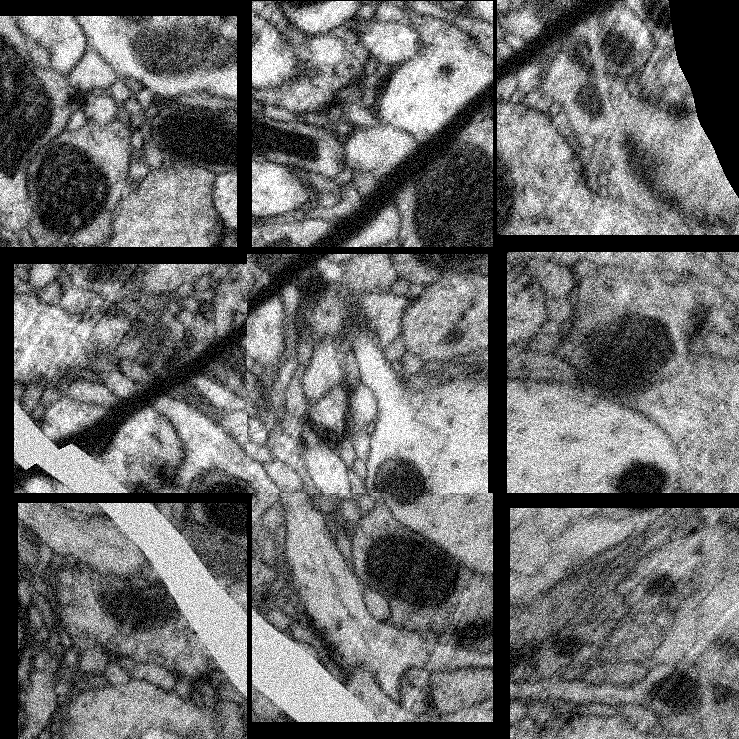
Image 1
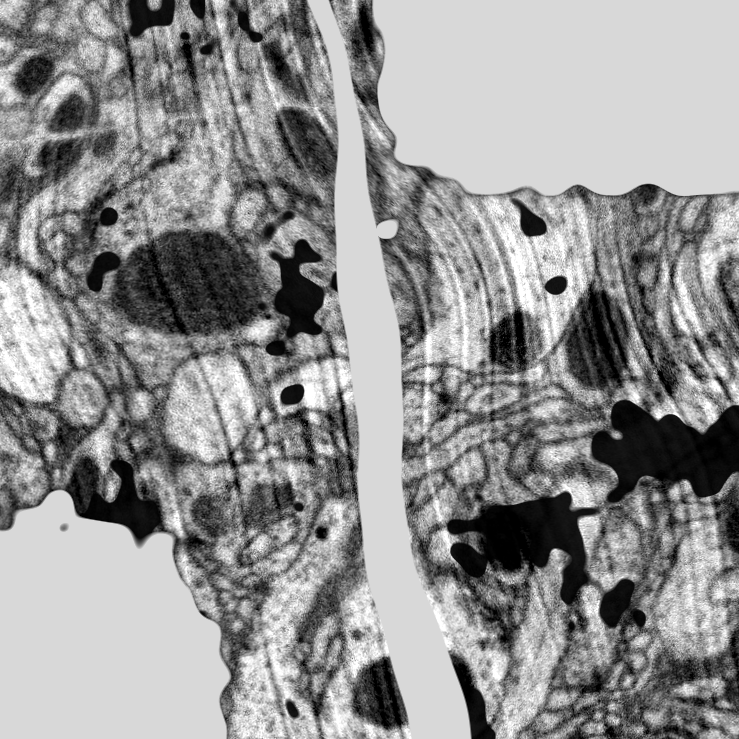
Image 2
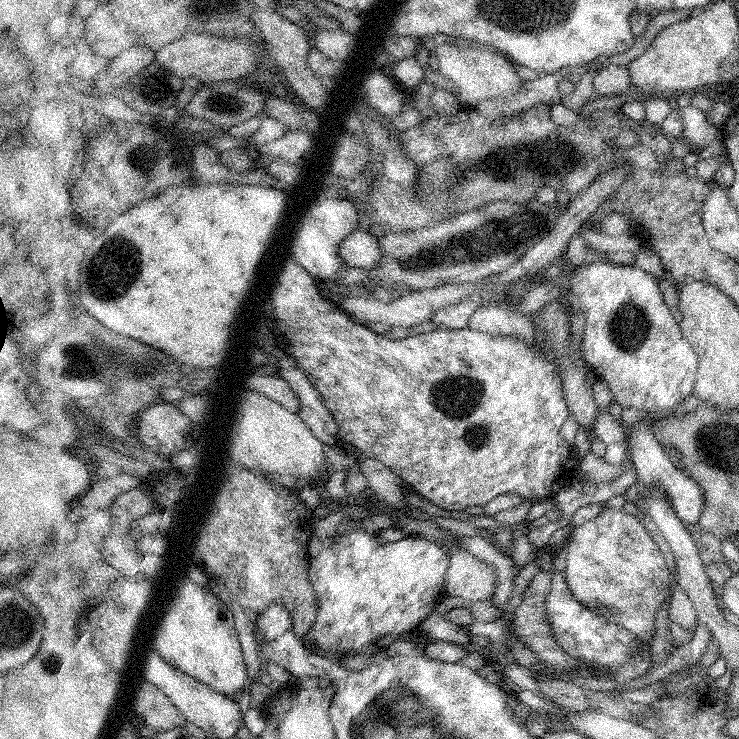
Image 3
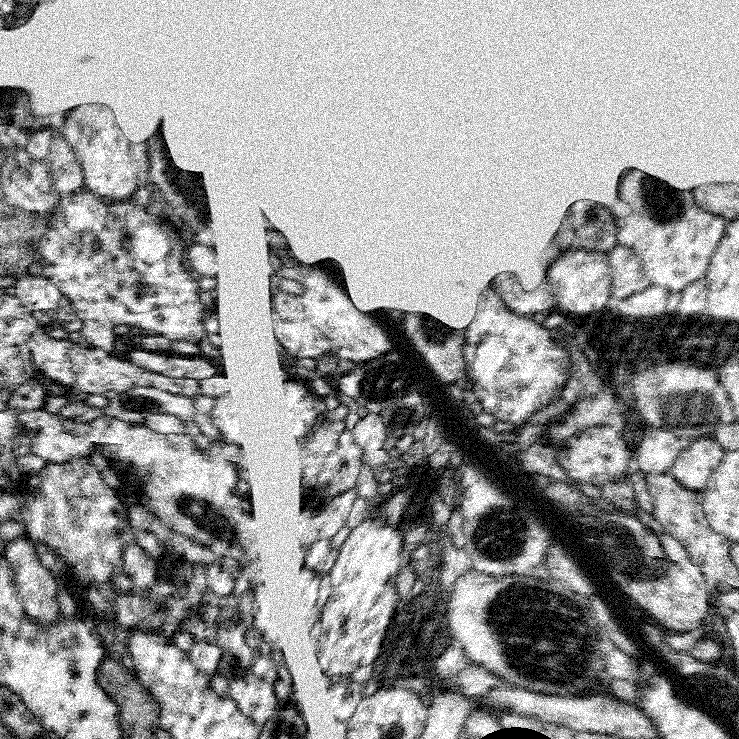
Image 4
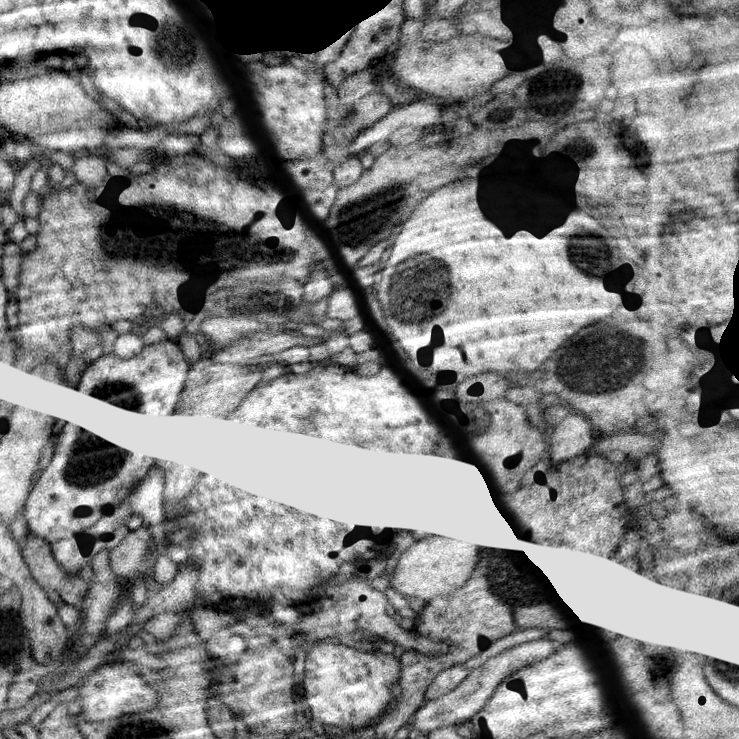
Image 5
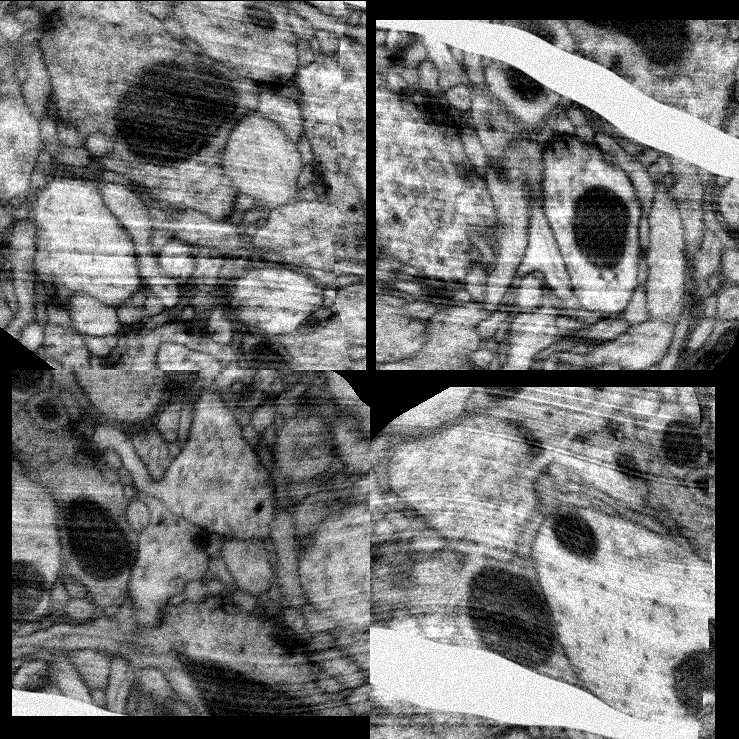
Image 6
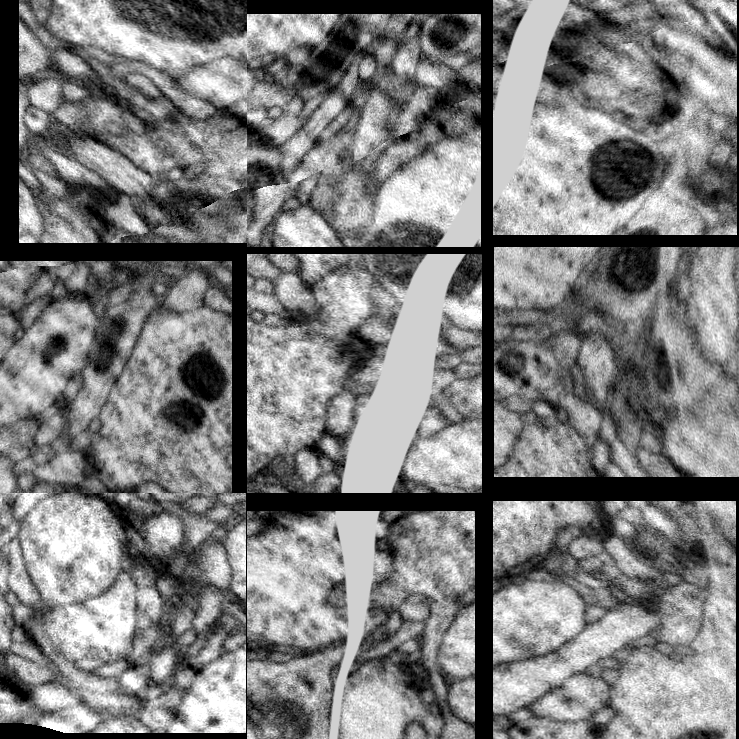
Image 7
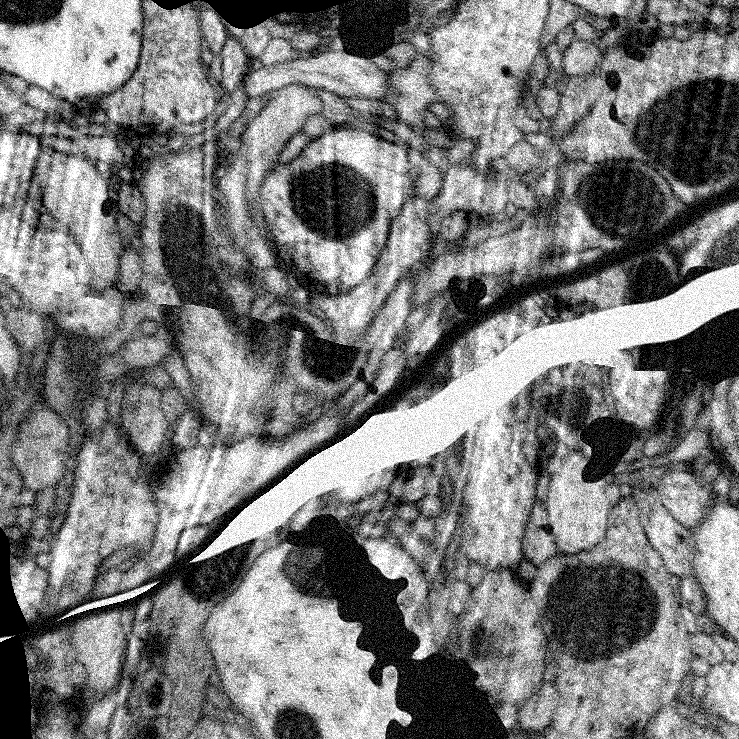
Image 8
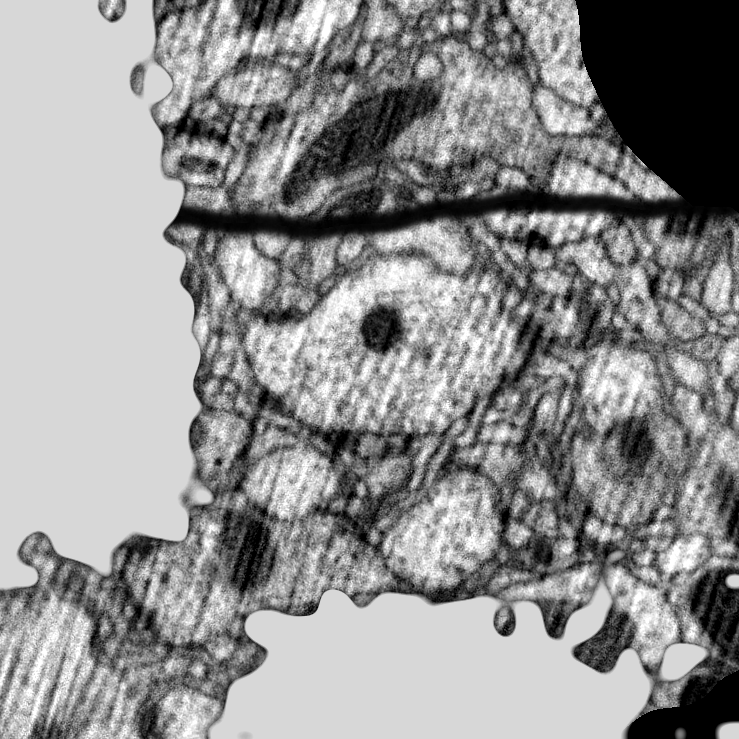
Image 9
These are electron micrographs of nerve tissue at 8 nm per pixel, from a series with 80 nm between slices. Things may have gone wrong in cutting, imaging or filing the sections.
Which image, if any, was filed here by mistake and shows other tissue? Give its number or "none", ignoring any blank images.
4

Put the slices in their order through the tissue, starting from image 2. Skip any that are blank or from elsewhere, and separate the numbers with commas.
2, 1, 8, 6, 5, 9, 3, 7

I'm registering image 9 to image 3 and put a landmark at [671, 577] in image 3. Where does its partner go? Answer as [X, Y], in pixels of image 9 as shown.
[669, 373]

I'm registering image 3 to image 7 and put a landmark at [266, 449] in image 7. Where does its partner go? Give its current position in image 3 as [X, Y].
[401, 465]

